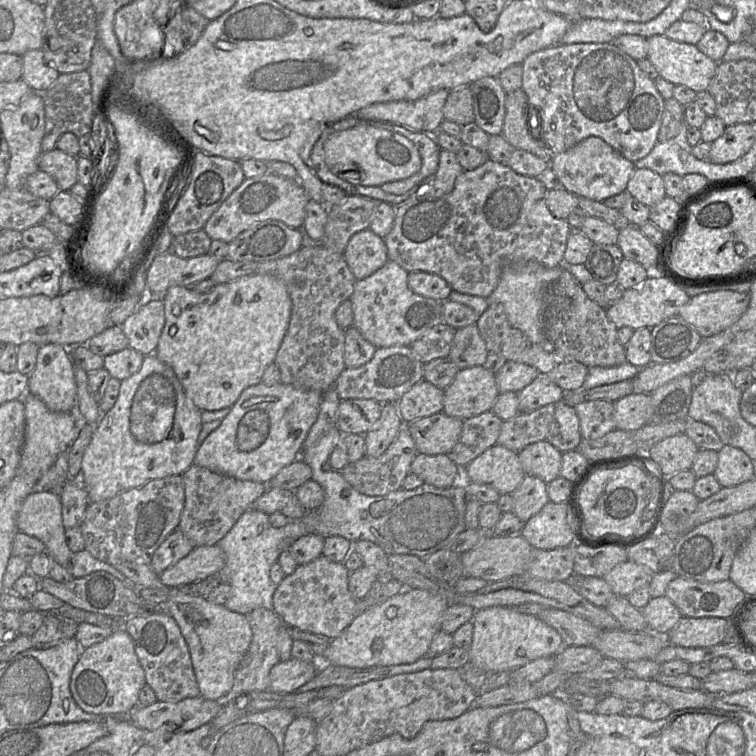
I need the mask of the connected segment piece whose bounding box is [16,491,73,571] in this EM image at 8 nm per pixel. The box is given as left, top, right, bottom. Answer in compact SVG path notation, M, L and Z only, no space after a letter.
M31 492L22 503L16 523L20 532L42 541L49 556L70 571L73 552L65 538L60 492Z

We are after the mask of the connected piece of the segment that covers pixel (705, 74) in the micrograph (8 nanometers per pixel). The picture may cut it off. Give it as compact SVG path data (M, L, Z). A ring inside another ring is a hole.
M653 35L647 38L647 58L654 65L659 76L674 85L685 85L695 92L708 89L715 74L718 62L702 53L696 45L672 40L664 35Z

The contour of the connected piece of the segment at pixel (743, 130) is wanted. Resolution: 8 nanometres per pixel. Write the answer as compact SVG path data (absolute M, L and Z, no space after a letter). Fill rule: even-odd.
M749 123L726 126L723 134L711 142L709 161L724 164L735 161L749 151L754 143L754 131Z

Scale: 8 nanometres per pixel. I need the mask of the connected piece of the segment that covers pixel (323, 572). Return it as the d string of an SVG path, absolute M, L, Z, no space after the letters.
M321 555L313 561L298 565L296 570L284 577L273 594L273 610L288 627L311 632L333 640L340 636L358 614L358 600L349 590L350 571L344 563L333 562Z

